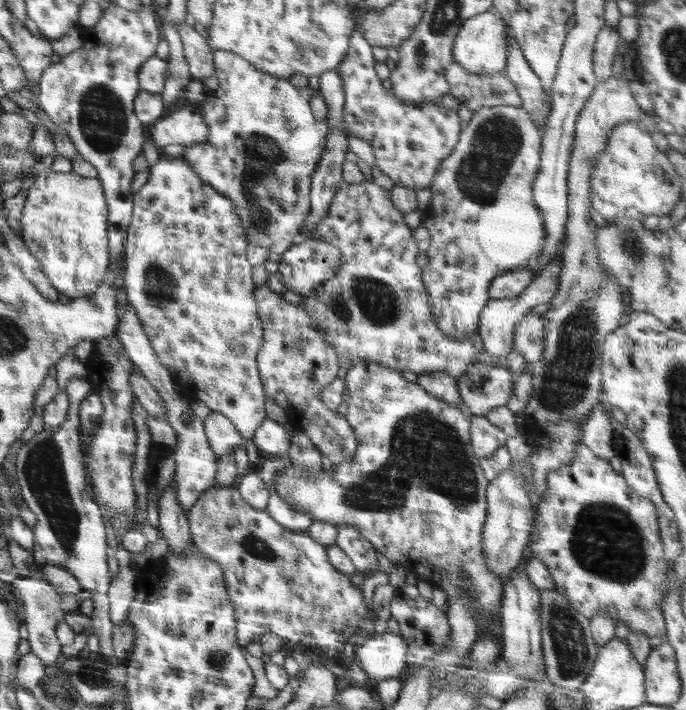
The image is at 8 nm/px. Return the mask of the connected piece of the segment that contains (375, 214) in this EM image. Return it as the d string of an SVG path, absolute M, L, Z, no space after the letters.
M342 182L339 190L334 193L334 196L330 201L327 215L319 220L319 223L313 228L311 234L312 241L330 243L330 245L336 247L336 249L342 253L343 257L342 264L338 268L335 268L333 277L321 282L320 286L317 286L317 289L314 289L310 294L305 296L302 303L303 309L311 315L313 324L317 326L317 330L321 330L325 339L335 348L335 353L339 360L339 371L337 377L334 378L334 381L329 385L329 387L322 389L322 392L319 392L318 394L319 399L330 410L336 411L338 405L342 404L342 400L344 400L342 396L344 396L345 376L347 370L360 361L372 361L379 365L388 367L390 370L397 370L399 373L403 371L414 372L418 375L422 373L446 373L456 378L458 378L472 363L478 362L476 355L483 352L482 339L478 331L462 340L453 340L453 338L448 338L441 330L439 330L437 323L434 322L433 308L430 306L429 298L427 298L427 292L424 283L422 282L422 267L416 263L416 257L420 254L420 250L416 247L414 239L412 239L412 230L404 222L404 213L393 205L390 191L380 188L380 186L376 186L374 182L363 182L358 184Z

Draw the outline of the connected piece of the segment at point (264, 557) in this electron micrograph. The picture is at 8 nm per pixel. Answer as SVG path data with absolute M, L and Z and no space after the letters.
M235 486L230 488L217 488L210 487L205 490L198 498L197 503L192 506L191 510L187 512L187 522L189 523L189 531L193 544L199 548L210 560L222 569L224 581L226 581L226 593L234 605L236 612L236 633L237 641L242 648L246 648L251 642L258 641L262 634L273 633L280 636L284 641L287 641L290 646L295 646L303 649L304 651L310 648L320 648L325 651L325 655L330 660L340 660L344 657L344 648L347 641L358 630L360 621L368 619L372 625L376 625L376 611L374 611L374 604L368 606L363 598L362 592L358 585L351 582L349 576L345 576L338 572L329 562L327 554L325 553L325 546L316 542L307 532L293 531L281 524L278 524L265 509L256 509L242 500L238 489Z

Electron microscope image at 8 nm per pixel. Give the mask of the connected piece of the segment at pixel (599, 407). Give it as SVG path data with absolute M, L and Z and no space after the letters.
M599 400L587 414L587 421L583 424L581 443L597 457L610 460L615 456L615 431L604 405Z

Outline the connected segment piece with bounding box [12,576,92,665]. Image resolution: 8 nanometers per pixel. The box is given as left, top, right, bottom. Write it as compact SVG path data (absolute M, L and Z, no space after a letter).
M36 576L18 577L12 584L16 599L23 606L23 615L28 629L28 644L31 652L38 656L44 665L55 665L62 654L60 641L55 636L58 622L64 621L68 614L79 611L79 606L84 600L92 599L92 593L86 590L74 595L58 593L57 590L42 578Z

